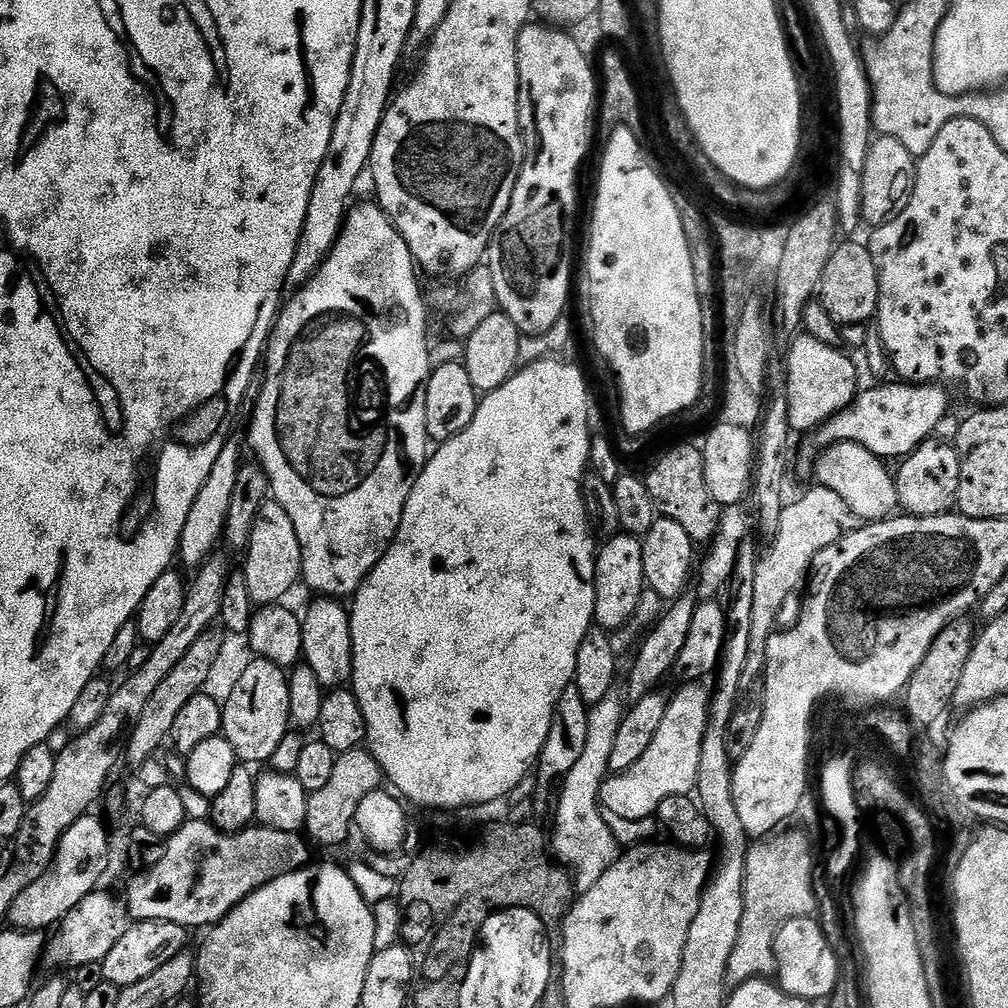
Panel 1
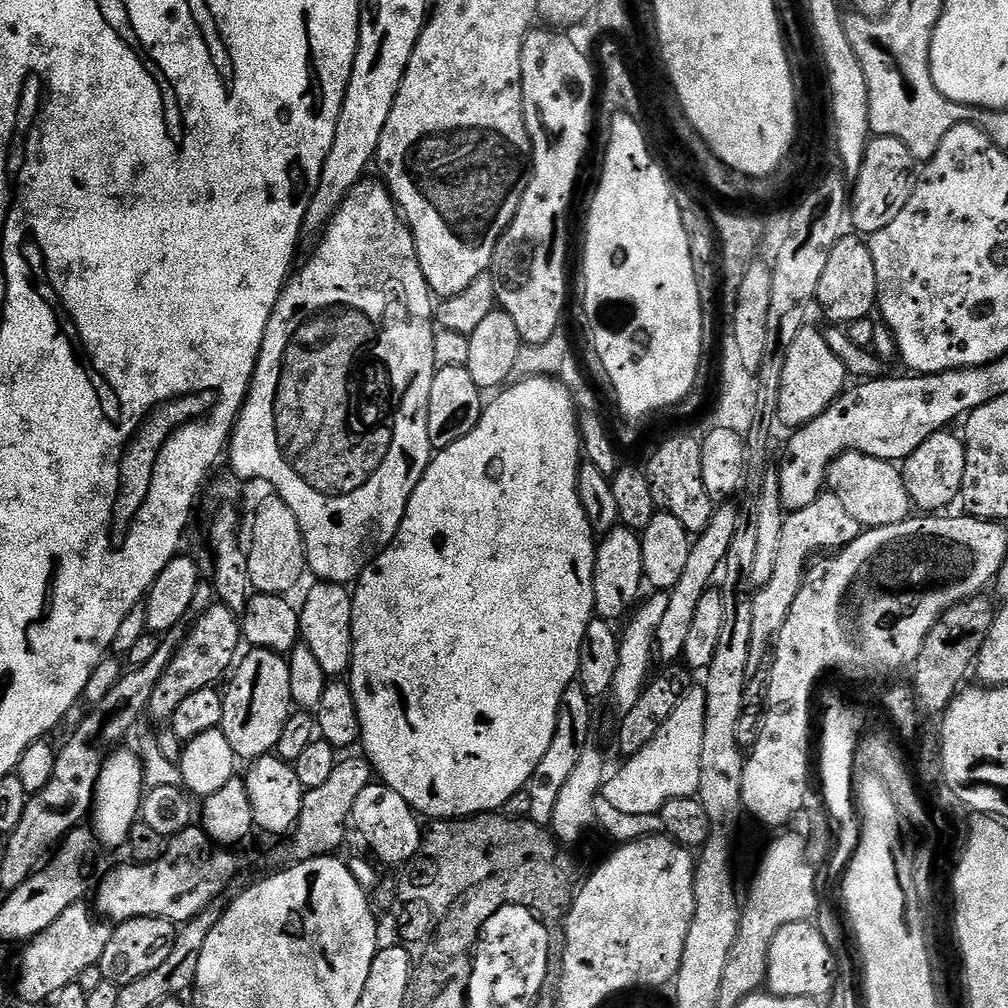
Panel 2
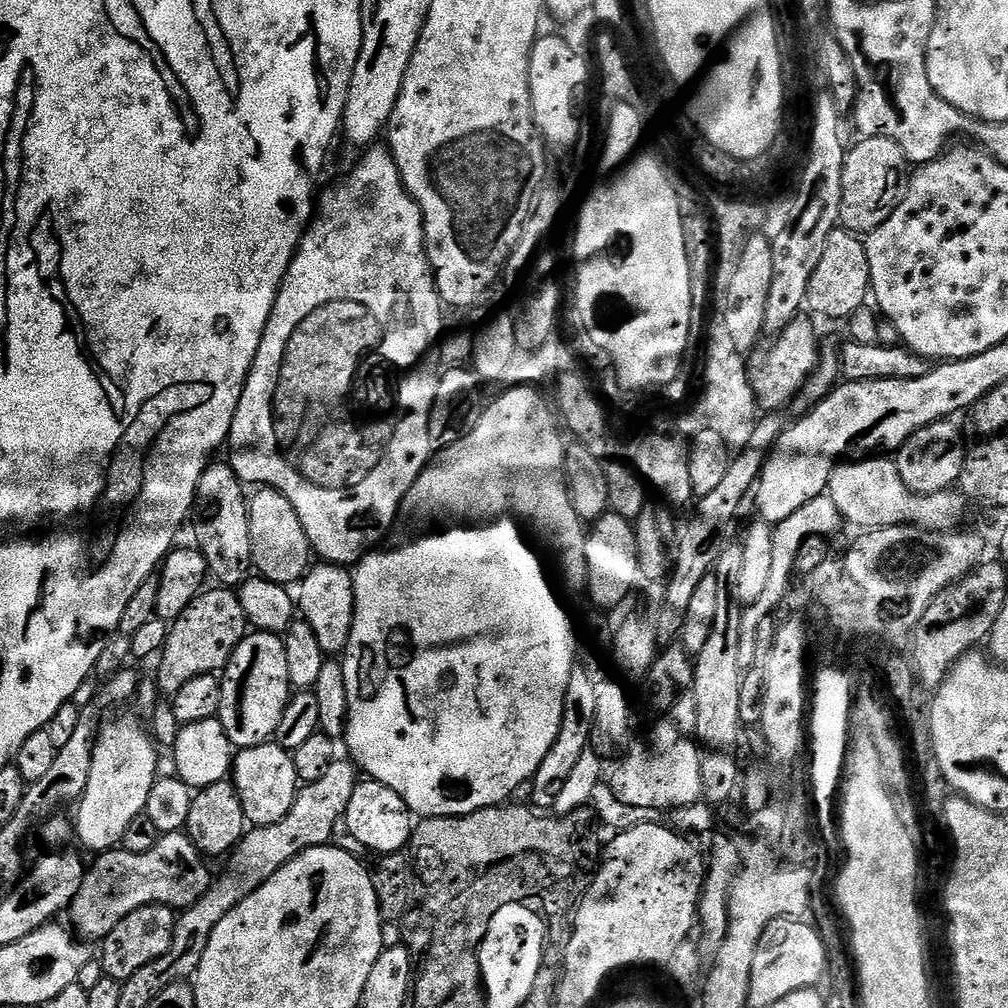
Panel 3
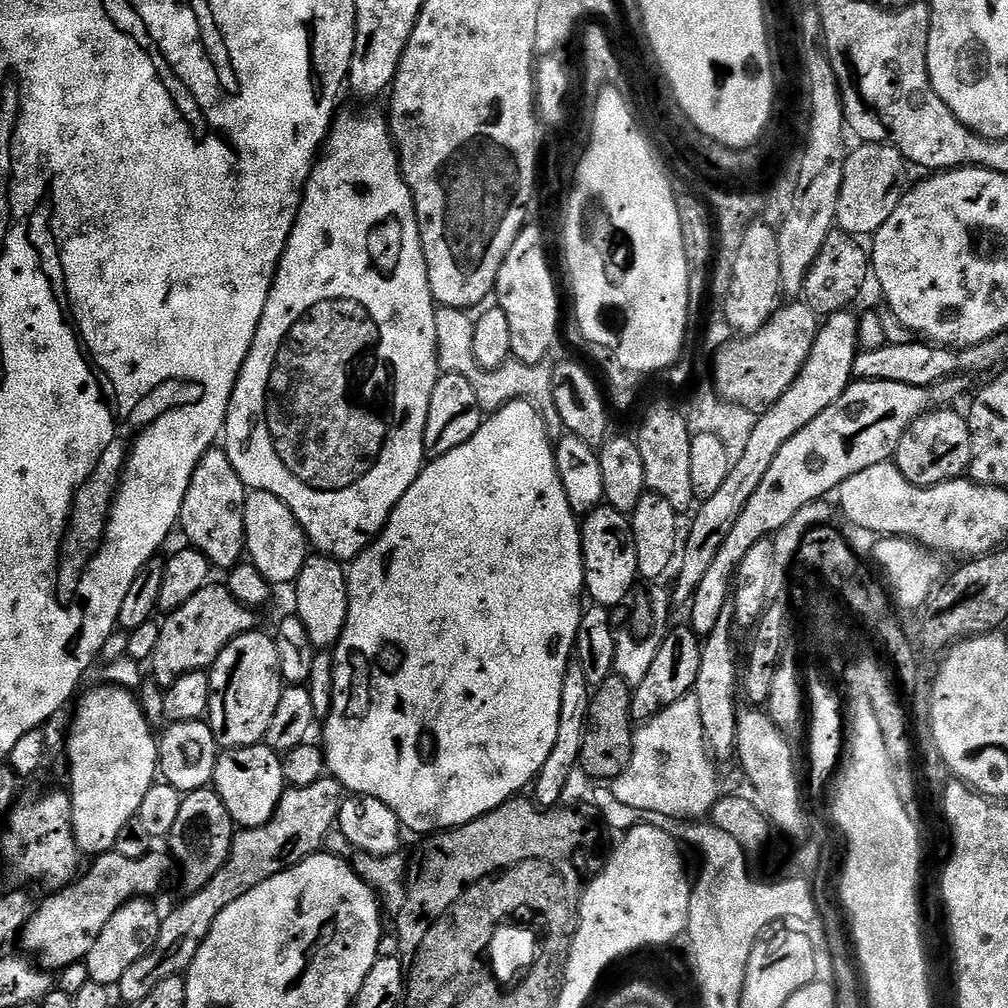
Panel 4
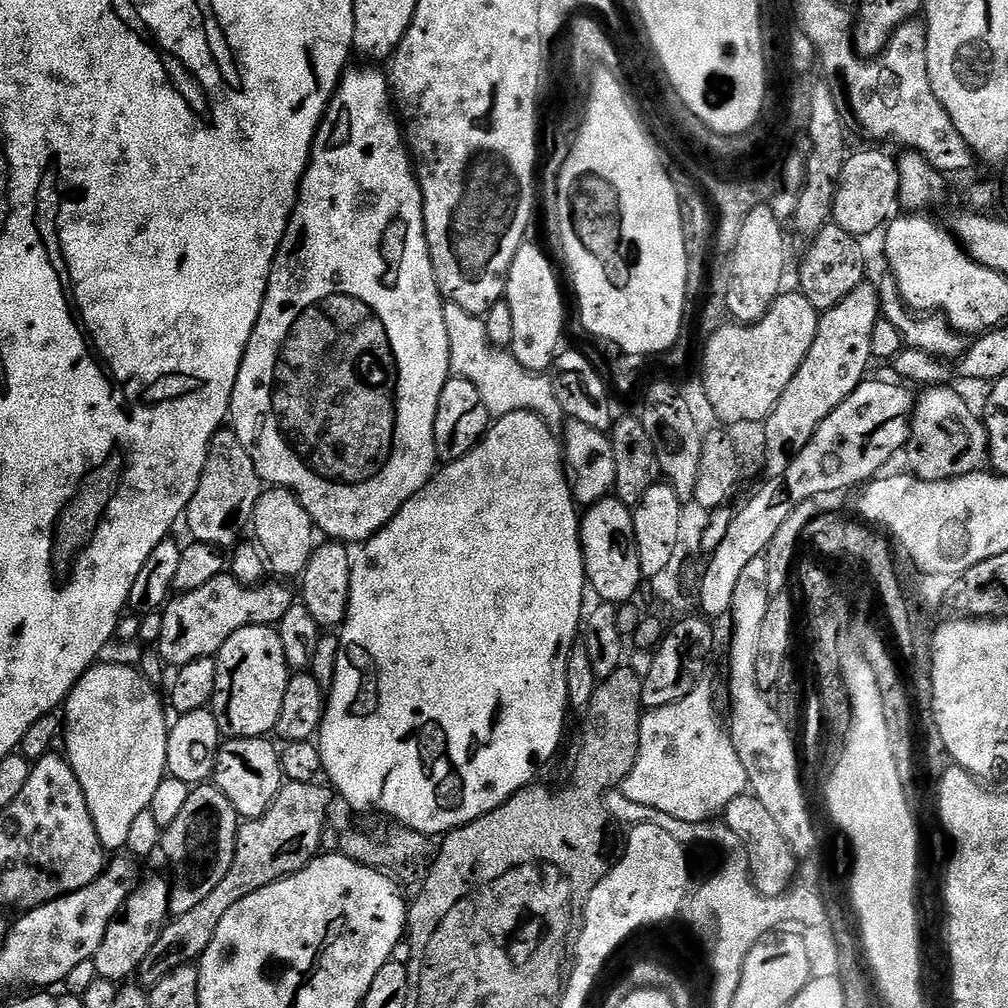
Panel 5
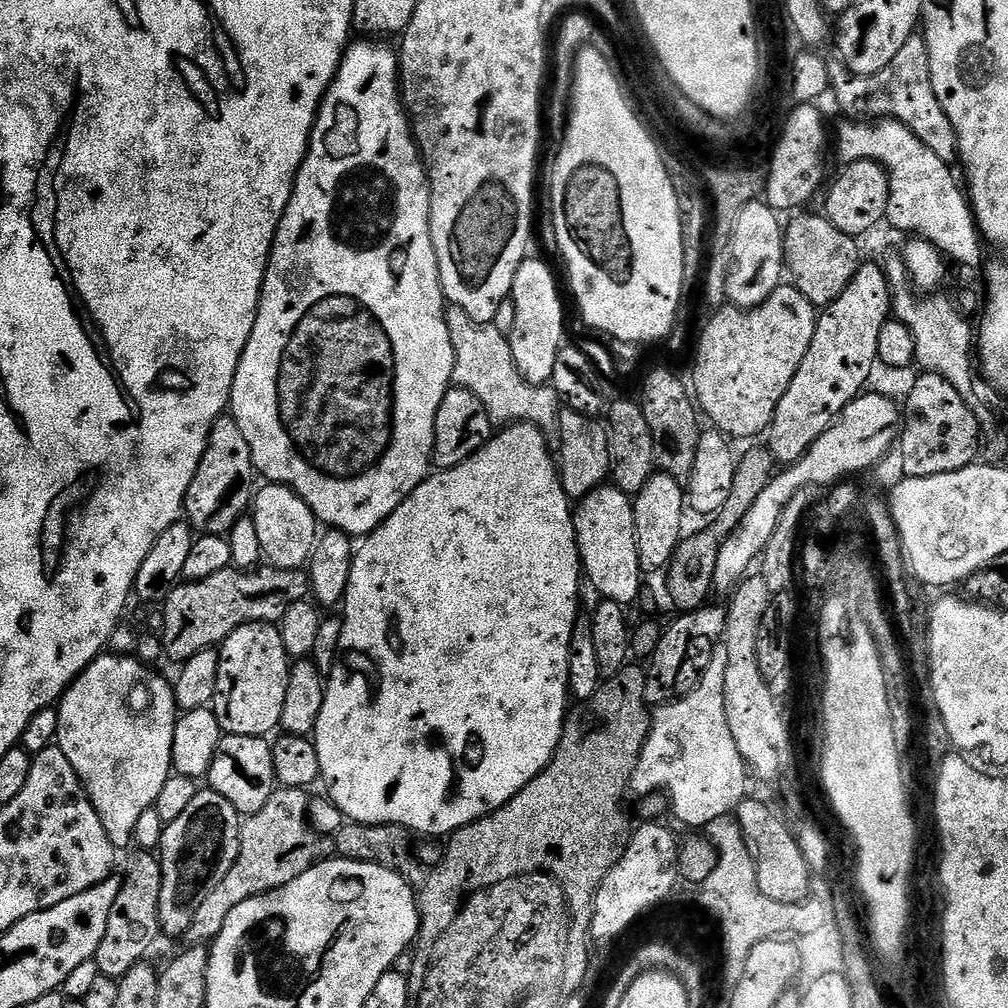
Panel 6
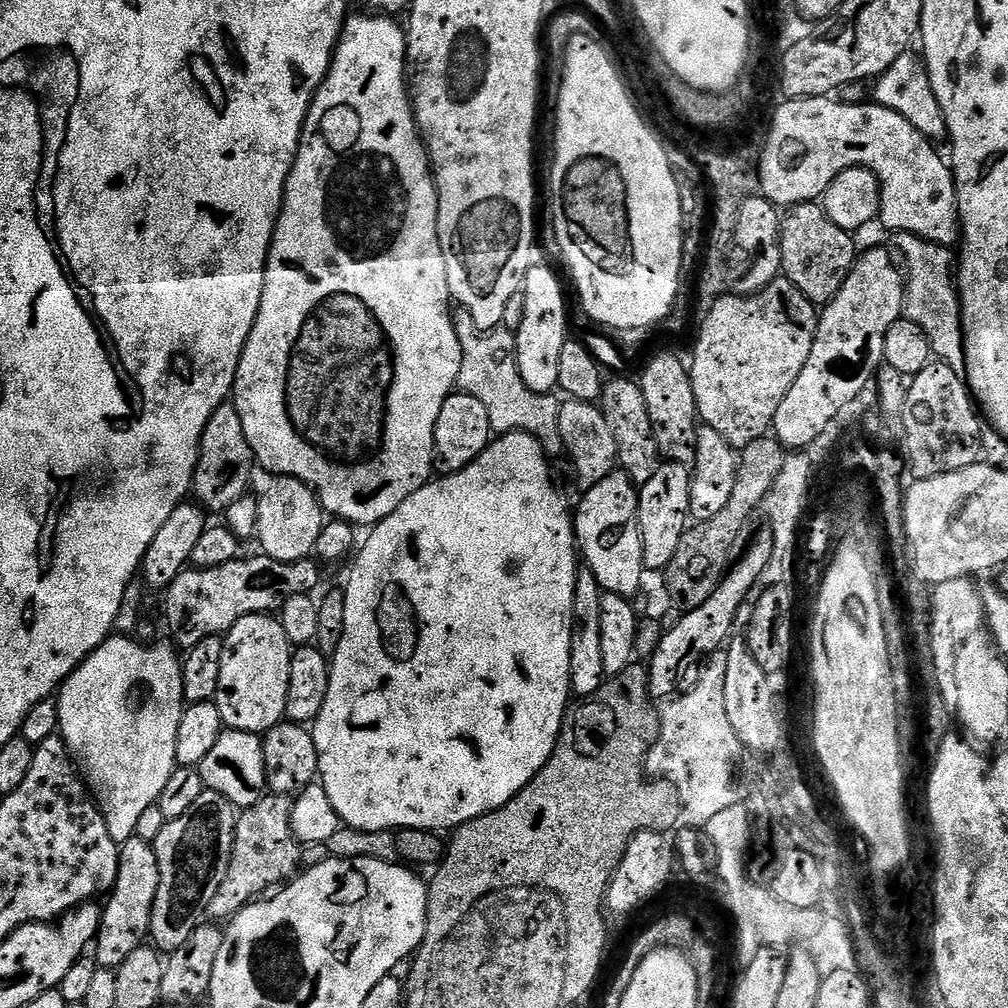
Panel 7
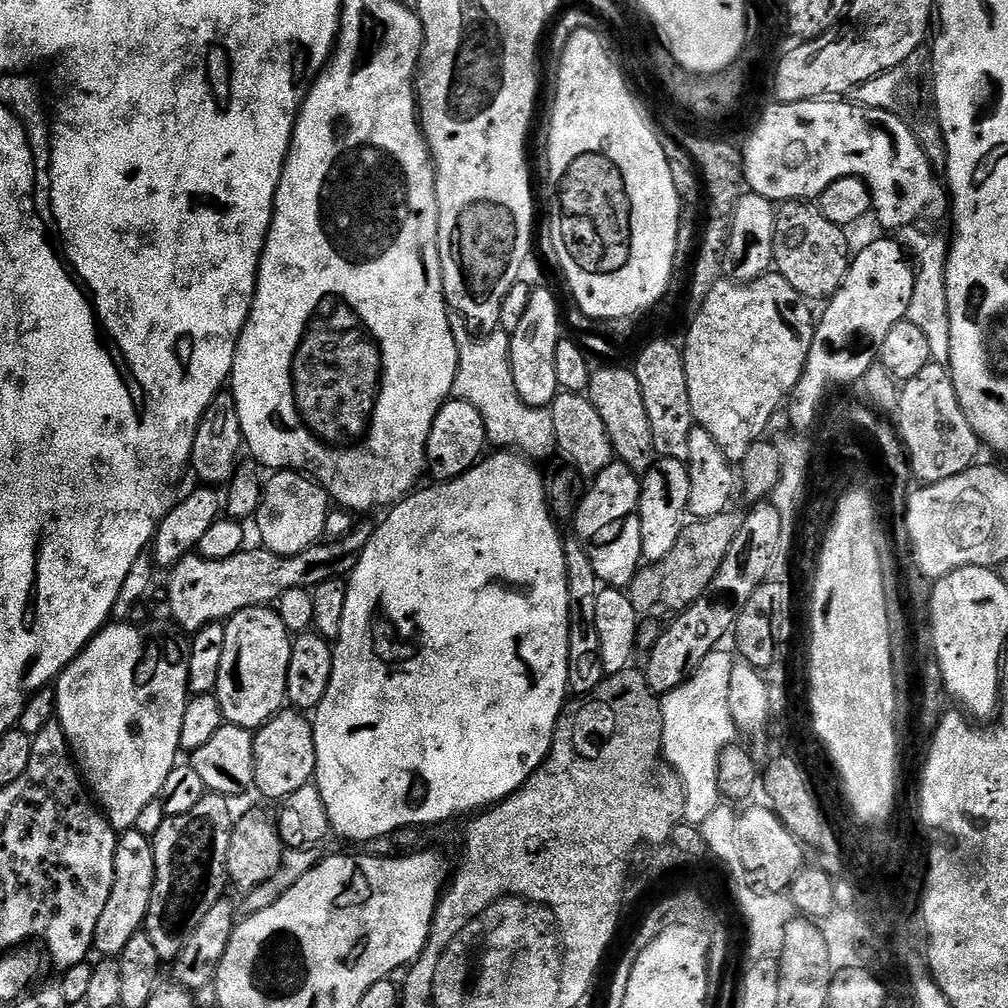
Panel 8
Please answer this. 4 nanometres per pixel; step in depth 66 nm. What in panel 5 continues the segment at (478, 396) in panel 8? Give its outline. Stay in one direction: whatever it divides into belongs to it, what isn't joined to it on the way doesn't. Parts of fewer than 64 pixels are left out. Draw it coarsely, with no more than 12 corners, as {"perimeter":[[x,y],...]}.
{"perimeter":[[445,303],[451,375],[474,382],[489,417],[533,412],[557,439],[551,377],[493,347],[485,325]]}

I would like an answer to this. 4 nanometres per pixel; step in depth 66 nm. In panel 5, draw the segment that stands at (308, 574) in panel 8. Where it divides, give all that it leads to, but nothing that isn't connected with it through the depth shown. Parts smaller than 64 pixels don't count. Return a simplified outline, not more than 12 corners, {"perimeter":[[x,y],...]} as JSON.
{"perimeter":[[230,574],[173,595],[159,654],[173,669],[215,657],[250,626],[279,625],[287,583]]}

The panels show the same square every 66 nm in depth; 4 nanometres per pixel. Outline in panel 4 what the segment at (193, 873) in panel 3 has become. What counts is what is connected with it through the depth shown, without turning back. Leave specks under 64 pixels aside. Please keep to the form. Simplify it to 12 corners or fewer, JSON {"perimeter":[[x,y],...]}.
{"perimeter":[[97,855],[22,933],[52,970],[79,964],[128,900],[164,880],[159,855]]}

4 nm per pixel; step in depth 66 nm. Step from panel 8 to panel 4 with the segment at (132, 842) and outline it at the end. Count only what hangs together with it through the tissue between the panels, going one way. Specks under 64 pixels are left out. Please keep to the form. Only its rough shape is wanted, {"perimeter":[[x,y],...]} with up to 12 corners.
{"perimeter":[[128,900],[86,958],[91,983],[119,984],[160,941],[162,912]]}

